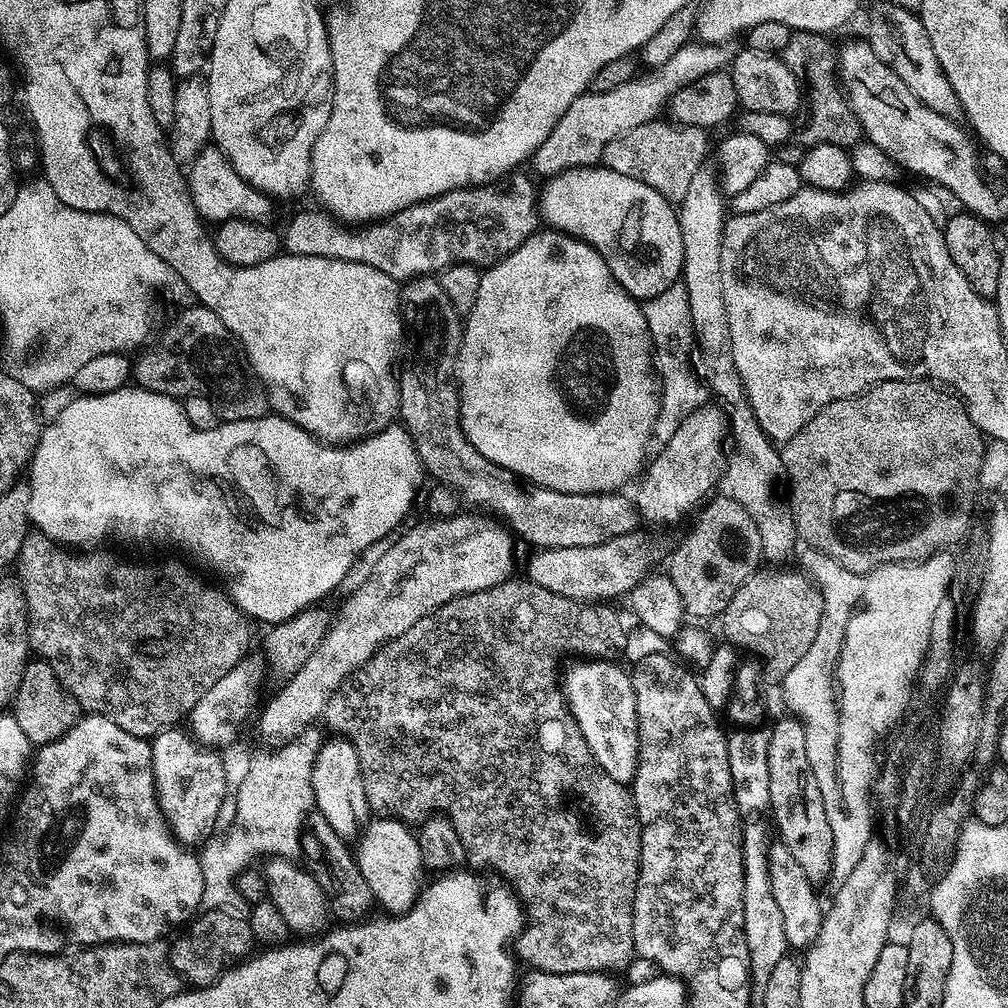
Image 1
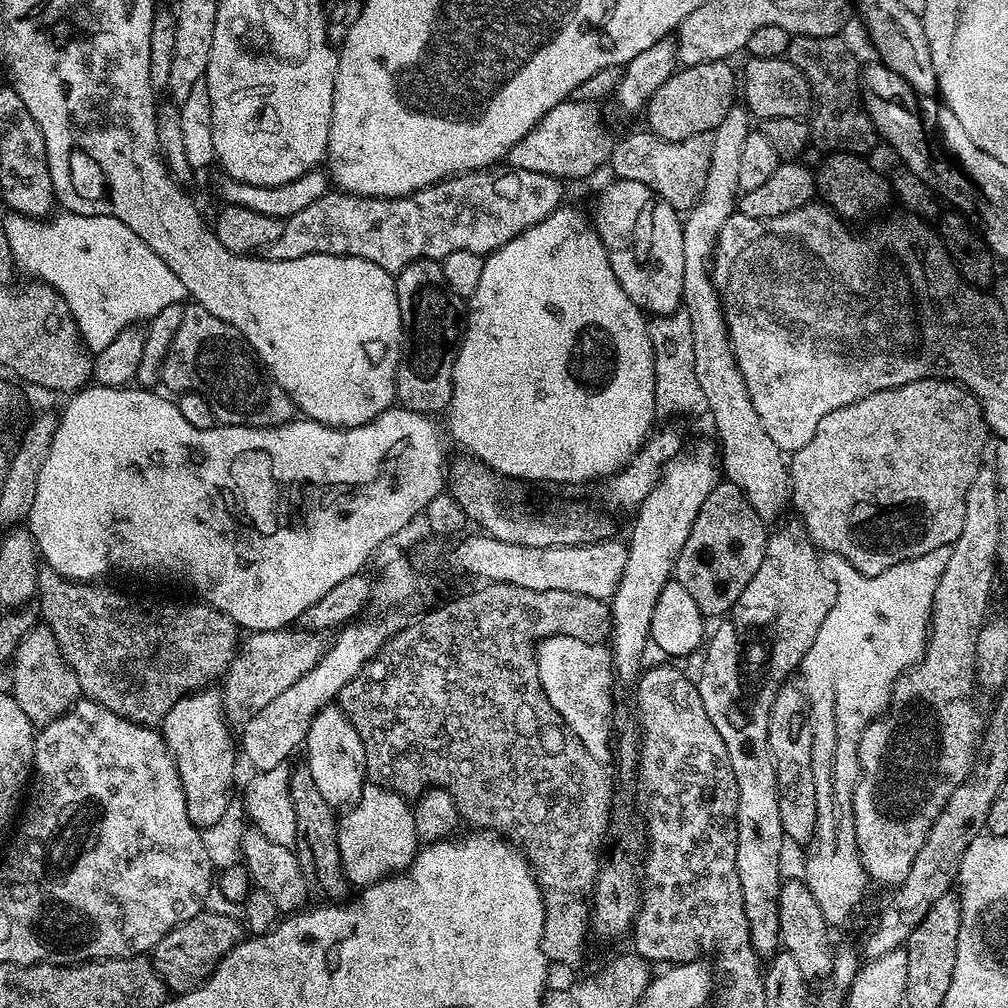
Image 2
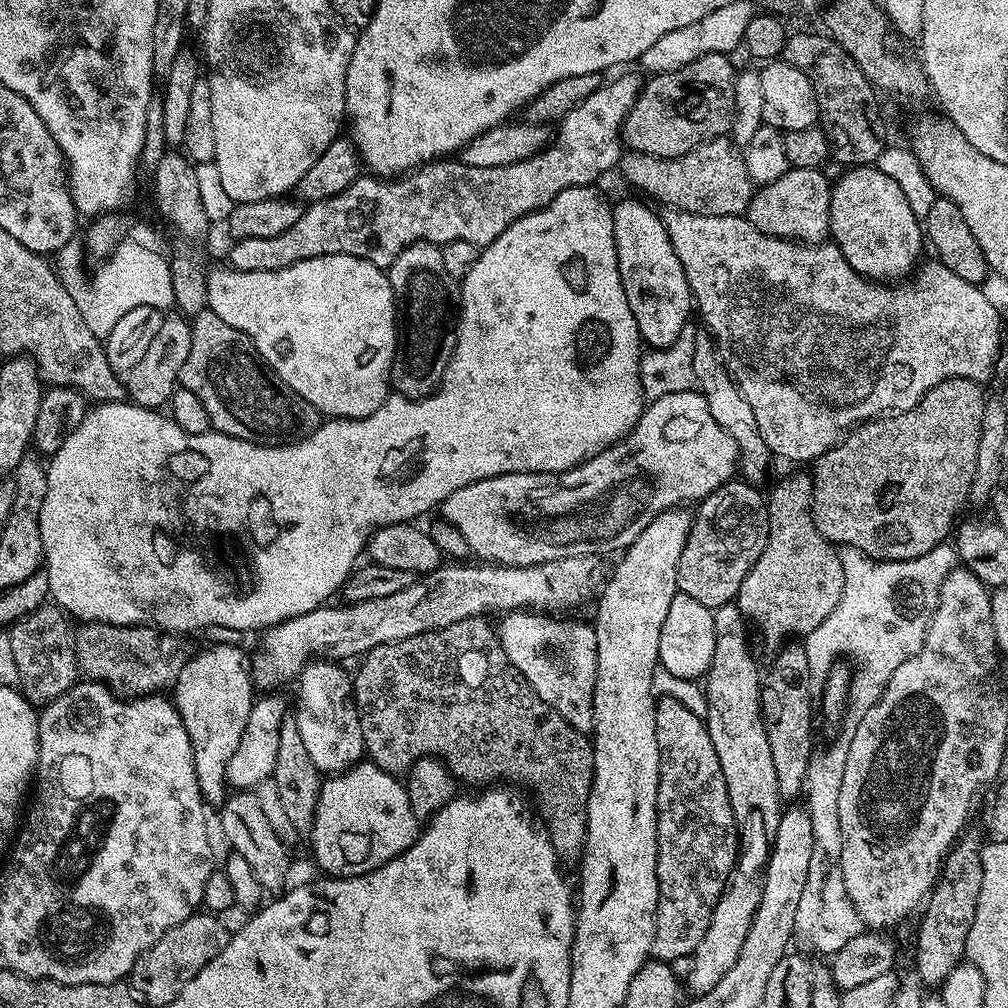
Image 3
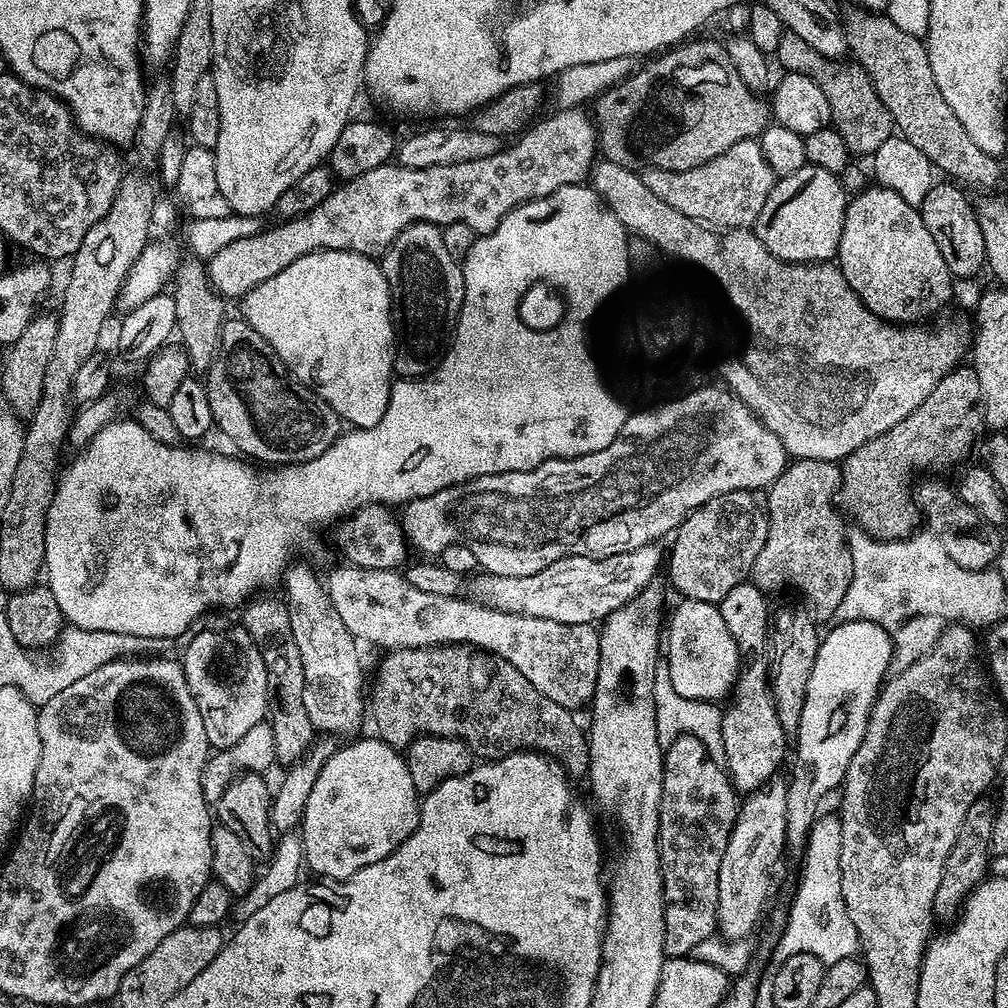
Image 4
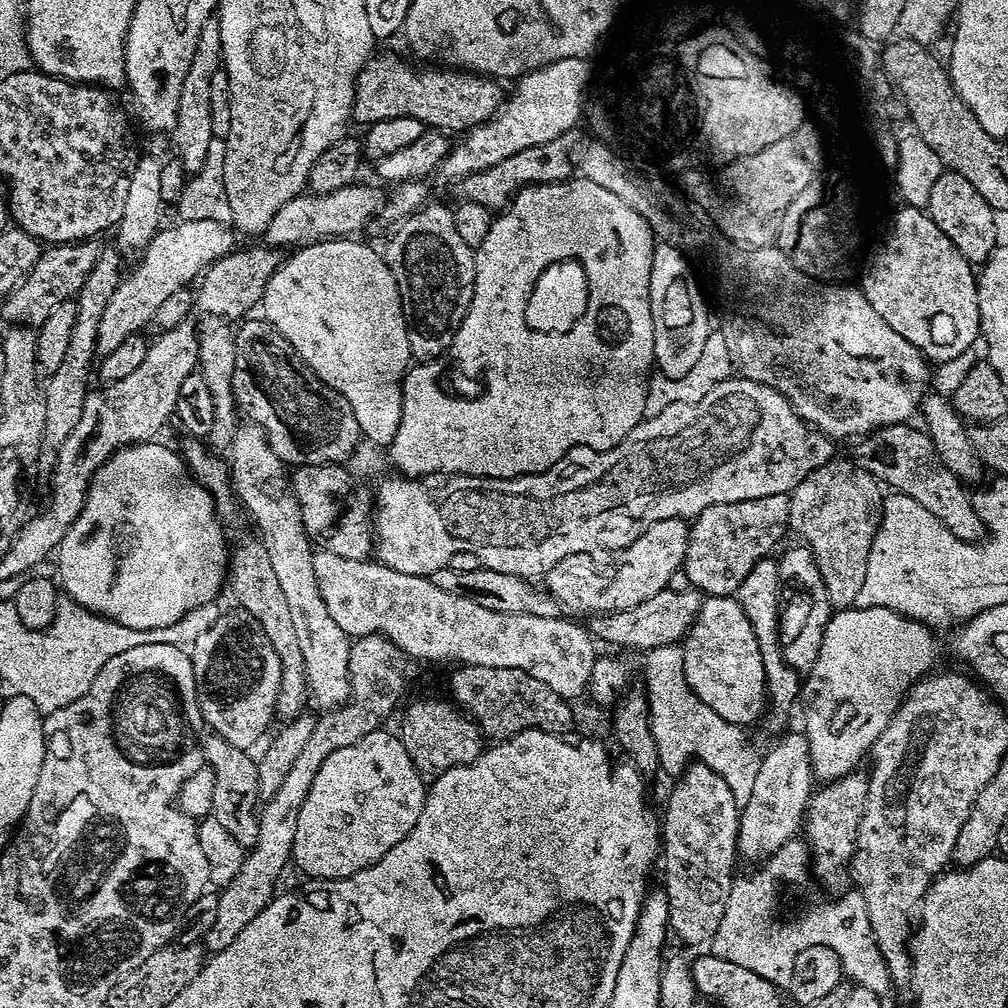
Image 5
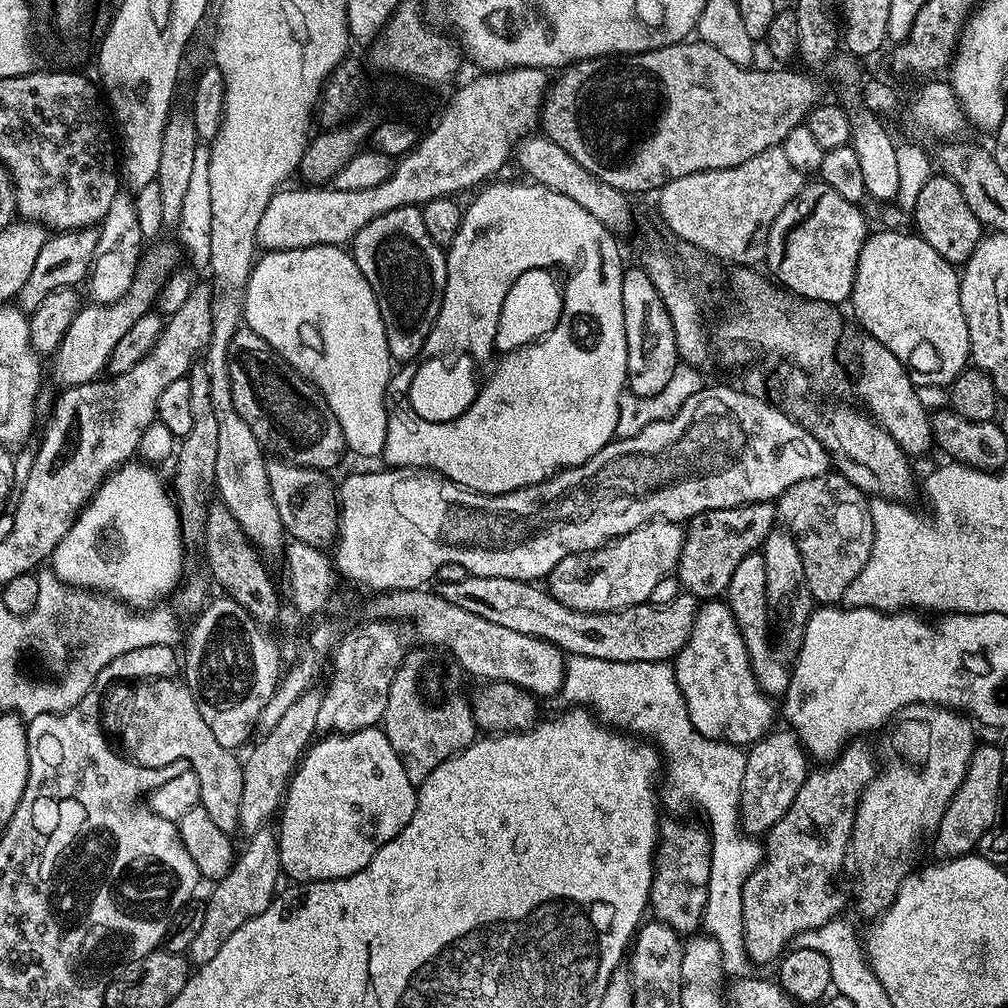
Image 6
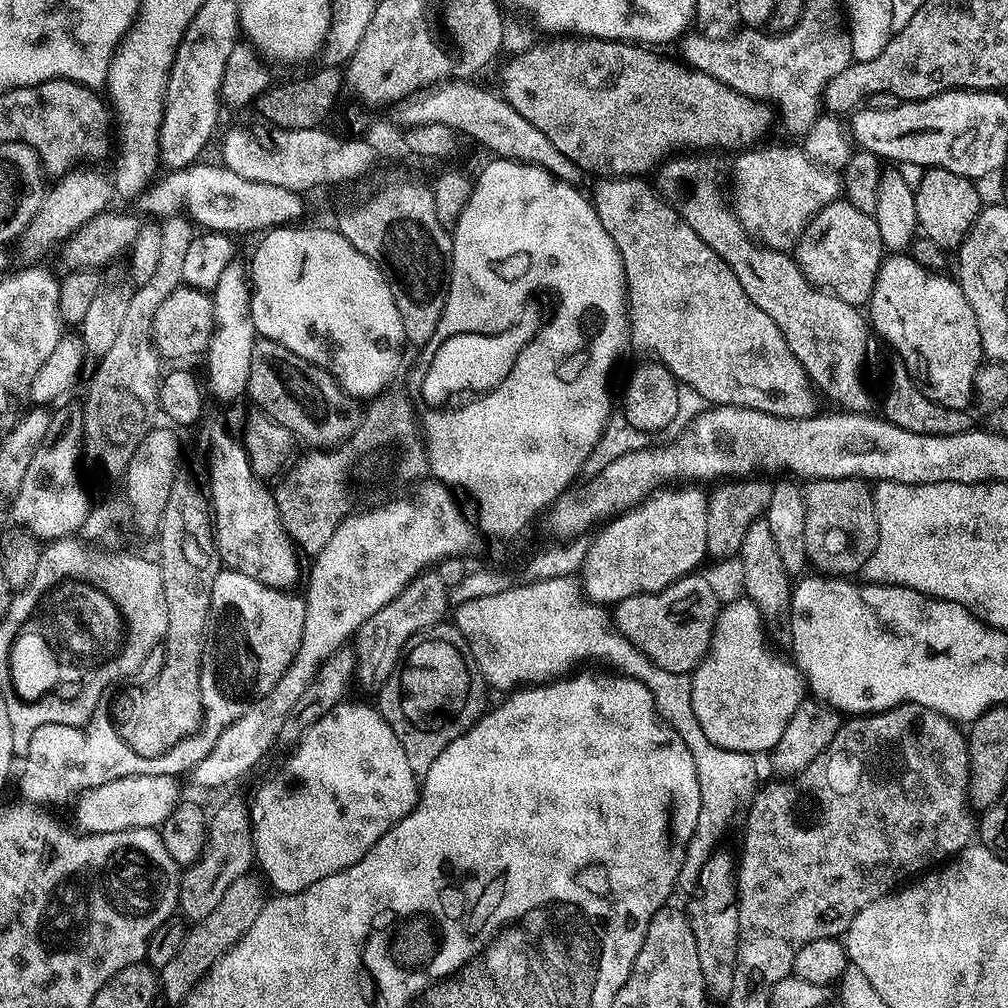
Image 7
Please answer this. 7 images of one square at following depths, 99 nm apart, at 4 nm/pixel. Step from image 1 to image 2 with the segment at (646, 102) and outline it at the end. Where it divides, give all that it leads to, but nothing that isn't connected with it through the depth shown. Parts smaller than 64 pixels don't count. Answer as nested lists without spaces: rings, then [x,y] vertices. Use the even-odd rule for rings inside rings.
[[[571,98],[554,106],[554,110],[547,112],[526,138],[514,142],[506,157],[507,163],[513,168],[550,174],[561,182],[580,180],[598,171],[603,164],[605,167],[612,154],[613,141],[604,137],[600,129],[600,112],[596,108],[599,107],[595,103]]]

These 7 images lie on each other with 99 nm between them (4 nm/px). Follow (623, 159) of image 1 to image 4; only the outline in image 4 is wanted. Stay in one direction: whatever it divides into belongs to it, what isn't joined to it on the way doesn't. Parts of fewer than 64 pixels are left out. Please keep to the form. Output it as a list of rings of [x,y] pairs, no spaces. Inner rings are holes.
[[[756,138],[734,142],[734,146],[730,146],[730,150],[718,154],[718,158],[714,158],[702,166],[694,166],[694,170],[679,172],[678,170],[662,170],[651,167],[643,169],[642,178],[646,182],[646,190],[651,190],[654,198],[662,198],[662,202],[666,202],[666,206],[674,206],[674,210],[686,214],[686,218],[696,220],[713,230],[751,229],[755,225],[758,214],[762,214],[762,206],[766,206],[766,198],[778,179],[772,172],[770,162],[766,162],[760,141]]]

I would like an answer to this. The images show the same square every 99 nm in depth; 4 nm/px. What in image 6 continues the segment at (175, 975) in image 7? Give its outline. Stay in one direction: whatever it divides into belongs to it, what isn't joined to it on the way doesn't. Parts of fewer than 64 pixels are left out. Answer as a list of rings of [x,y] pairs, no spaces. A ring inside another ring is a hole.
[[[265,826],[251,833],[247,837],[248,845],[239,849],[238,855],[233,859],[232,869],[226,873],[221,880],[215,881],[212,897],[204,904],[204,917],[202,918],[202,930],[190,942],[186,953],[187,959],[193,965],[199,966],[210,962],[226,938],[238,930],[238,926],[246,926],[250,918],[262,914],[266,906],[270,906],[272,897],[277,895],[276,883],[282,880],[282,869],[280,867],[280,842],[275,831]]]

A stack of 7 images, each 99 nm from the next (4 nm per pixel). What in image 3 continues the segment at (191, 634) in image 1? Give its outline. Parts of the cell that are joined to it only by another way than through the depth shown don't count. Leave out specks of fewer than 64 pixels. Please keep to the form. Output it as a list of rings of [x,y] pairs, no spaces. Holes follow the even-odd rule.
[[[84,622],[79,627],[74,632],[79,671],[87,679],[108,685],[124,698],[151,696],[171,689],[190,655],[190,649],[180,641],[183,639],[179,635],[162,632],[147,624]]]

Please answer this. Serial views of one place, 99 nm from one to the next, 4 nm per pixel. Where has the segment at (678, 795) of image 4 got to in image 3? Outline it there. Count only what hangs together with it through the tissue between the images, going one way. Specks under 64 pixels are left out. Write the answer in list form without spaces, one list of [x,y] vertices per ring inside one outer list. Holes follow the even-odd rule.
[[[661,697],[657,701],[655,726],[658,730],[658,754],[660,755],[660,777],[658,778],[658,866],[656,877],[660,887],[656,929],[652,943],[652,956],[669,962],[683,955],[692,955],[698,942],[710,926],[716,903],[724,893],[728,876],[736,866],[738,843],[736,827],[738,821],[730,794],[726,790],[726,778],[722,774],[722,762],[714,754],[714,742],[710,742],[707,723],[703,717],[682,706],[676,699]]]

